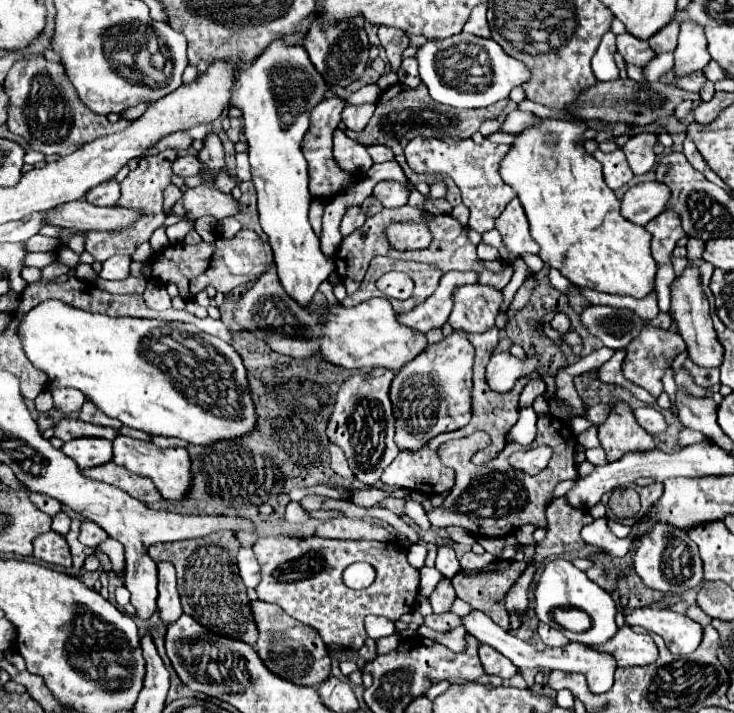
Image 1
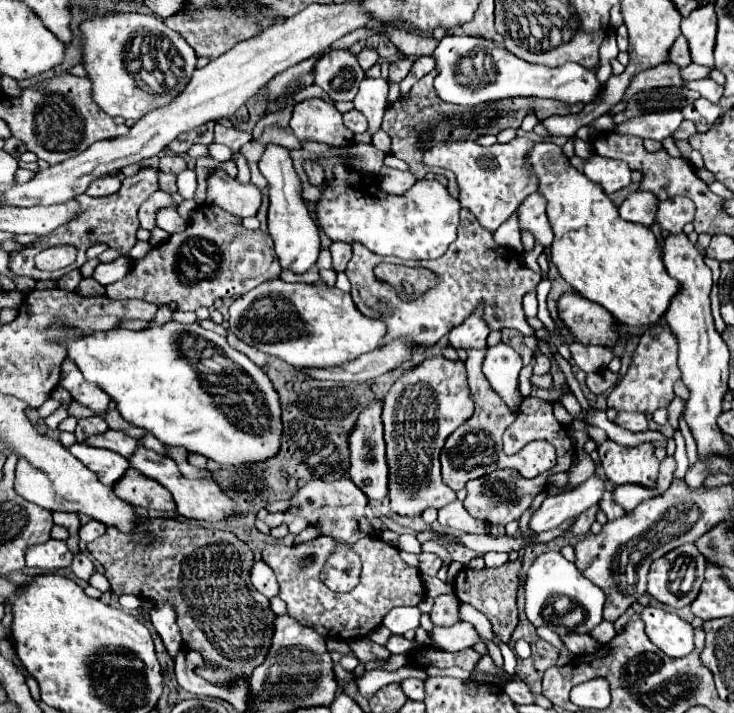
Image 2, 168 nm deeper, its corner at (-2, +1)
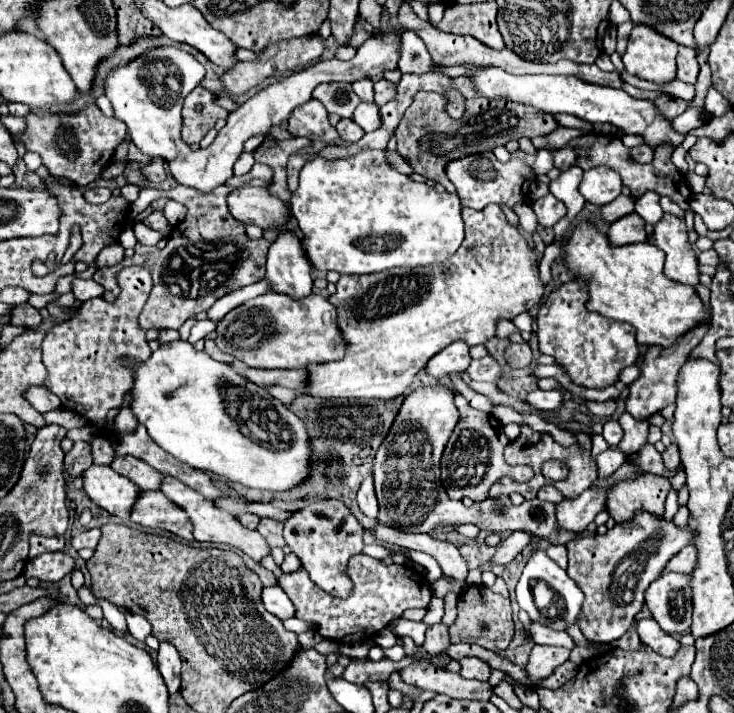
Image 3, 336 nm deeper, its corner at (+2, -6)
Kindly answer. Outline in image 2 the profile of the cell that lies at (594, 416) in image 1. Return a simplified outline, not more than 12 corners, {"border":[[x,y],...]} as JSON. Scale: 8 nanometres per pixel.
{"border":[[667,325],[639,339],[607,397],[615,411],[667,407],[681,377]]}

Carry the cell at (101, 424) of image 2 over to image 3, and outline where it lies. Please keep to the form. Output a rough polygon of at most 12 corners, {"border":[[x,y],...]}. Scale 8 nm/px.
{"border":[[75,442],[65,454],[71,480],[91,466],[91,446]]}

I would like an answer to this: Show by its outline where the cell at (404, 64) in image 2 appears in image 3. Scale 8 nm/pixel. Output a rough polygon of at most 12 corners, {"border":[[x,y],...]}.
{"border":[[385,78],[373,84],[375,104],[381,106],[395,94],[395,84]]}

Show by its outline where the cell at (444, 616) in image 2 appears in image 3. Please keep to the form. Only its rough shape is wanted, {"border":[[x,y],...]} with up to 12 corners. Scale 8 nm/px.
{"border":[[443,622],[429,626],[425,652],[429,656],[447,650],[449,632]]}

